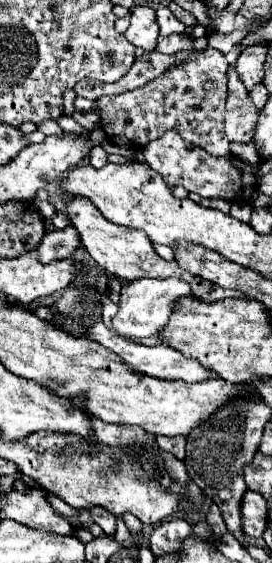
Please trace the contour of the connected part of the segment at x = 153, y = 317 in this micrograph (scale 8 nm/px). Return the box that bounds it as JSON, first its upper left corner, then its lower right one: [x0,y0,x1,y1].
[112,278,190,338]

